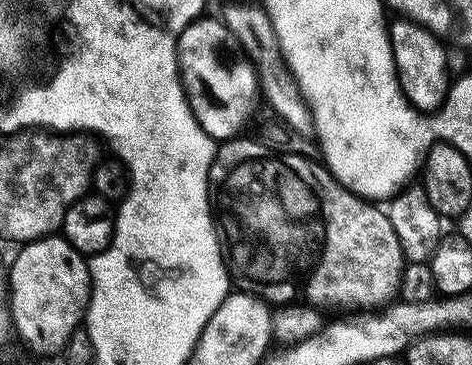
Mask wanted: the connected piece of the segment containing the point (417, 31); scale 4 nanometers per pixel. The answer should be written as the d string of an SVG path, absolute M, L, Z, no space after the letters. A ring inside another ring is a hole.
M397 17L394 20L387 28L401 94L405 96L410 108L418 112L419 110L436 112L446 102L451 86L451 74L449 75L448 69L445 68L446 44L411 19Z

